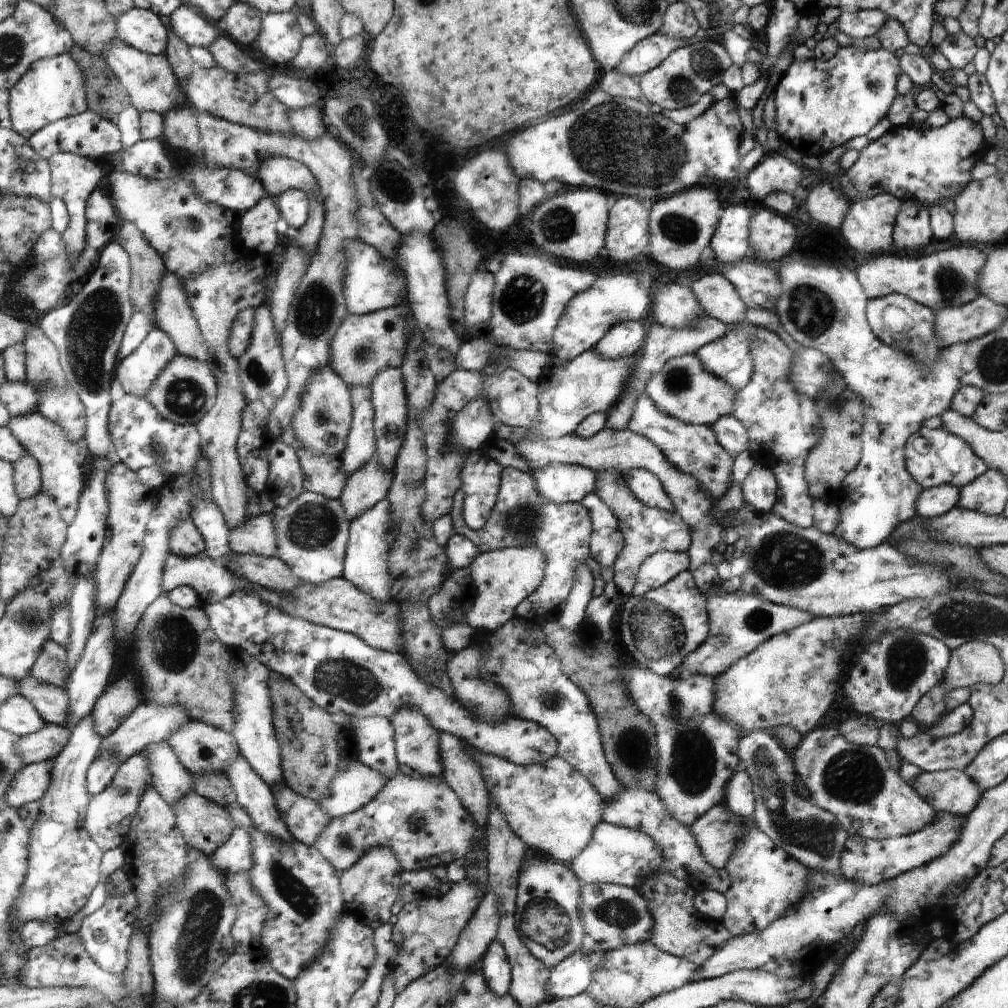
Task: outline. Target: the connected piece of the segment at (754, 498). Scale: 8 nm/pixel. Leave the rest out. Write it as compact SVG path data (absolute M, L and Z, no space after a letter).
M755 463L744 479L741 491L743 498L754 506L756 512L768 513L777 502L780 482L769 467Z

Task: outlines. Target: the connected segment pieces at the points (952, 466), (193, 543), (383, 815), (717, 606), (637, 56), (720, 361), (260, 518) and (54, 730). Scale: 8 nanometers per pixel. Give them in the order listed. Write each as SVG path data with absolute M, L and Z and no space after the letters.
M923 427L906 444L906 466L914 480L924 489L940 485L964 487L988 470L986 462L974 453L963 438L946 429Z
M192 519L188 521L179 520L174 534L171 535L170 544L172 554L182 558L196 557L204 552L207 547L204 536L197 529Z
M399 770L368 805L346 817L333 818L314 846L342 873L354 866L368 849L377 846L389 846L398 858L402 858L402 866L406 866L406 870L420 870L447 867L451 862L466 857L477 848L483 832L485 836L485 830L474 823L462 798L446 781L438 777L412 777Z
M720 588L718 591L709 591L707 597L712 630L710 642L706 642L706 646L702 646L698 654L690 654L690 662L686 662L684 666L688 670L694 670L696 674L721 675L738 658L741 659L754 652L769 638L776 637L780 633L790 633L816 618L810 611L766 602L756 595L747 595L740 590L730 593Z
M659 32L644 38L632 47L632 50L620 61L618 72L631 77L642 76L645 72L656 68L664 59L677 48L690 41L677 39Z
M746 322L733 333L701 346L695 353L707 371L724 379L738 392L754 378L755 356L751 351L754 338L755 326Z
M272 513L252 516L240 529L231 530L231 545L238 555L277 556L275 520Z
M49 723L39 733L22 737L21 753L27 764L56 760L72 738L73 730Z

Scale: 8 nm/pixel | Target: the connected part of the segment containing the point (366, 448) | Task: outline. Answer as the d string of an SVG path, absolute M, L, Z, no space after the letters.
M356 385L351 389L353 420L347 445L344 453L340 455L347 478L372 460L377 452L375 408L371 387Z

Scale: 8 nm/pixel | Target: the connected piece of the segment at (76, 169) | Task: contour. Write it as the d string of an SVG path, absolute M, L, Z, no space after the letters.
M58 153L49 161L53 168L53 194L66 202L71 214L71 225L64 238L70 242L70 250L84 250L88 247L89 200L98 186L104 183L109 170L104 162L74 153Z

